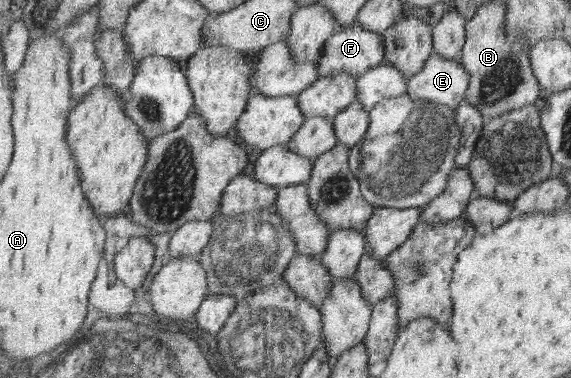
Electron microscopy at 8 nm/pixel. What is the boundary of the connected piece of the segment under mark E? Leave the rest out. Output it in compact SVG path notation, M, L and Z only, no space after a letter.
M433 52L423 70L409 78L407 94L456 109L467 96L470 84L471 72L463 62Z

